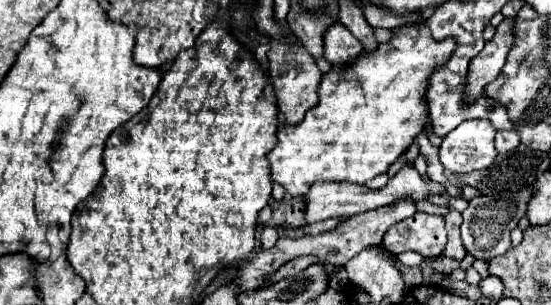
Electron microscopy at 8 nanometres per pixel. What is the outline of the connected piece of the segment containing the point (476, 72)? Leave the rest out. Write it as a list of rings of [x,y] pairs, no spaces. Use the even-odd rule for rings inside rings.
[[[506,18],[496,28],[496,34],[490,42],[486,42],[484,50],[470,62],[468,70],[468,86],[466,86],[466,102],[472,102],[474,96],[484,92],[484,86],[490,84],[506,64],[506,56],[512,50],[514,42],[514,18]]]

